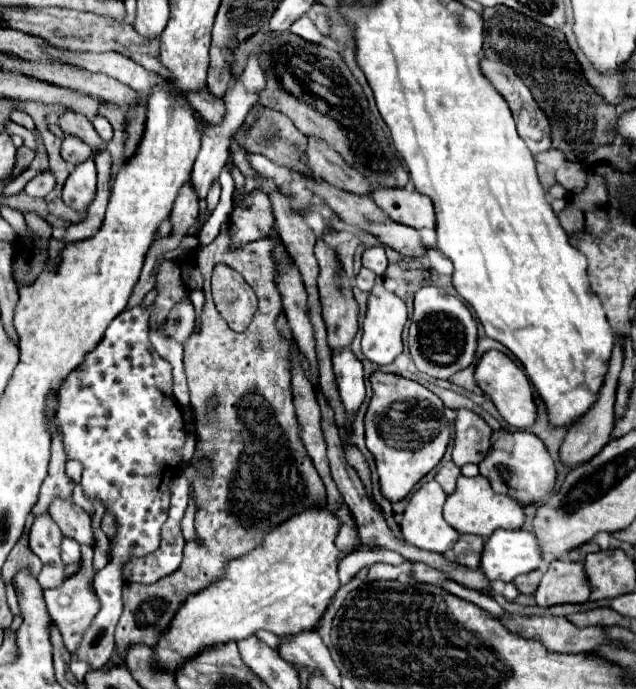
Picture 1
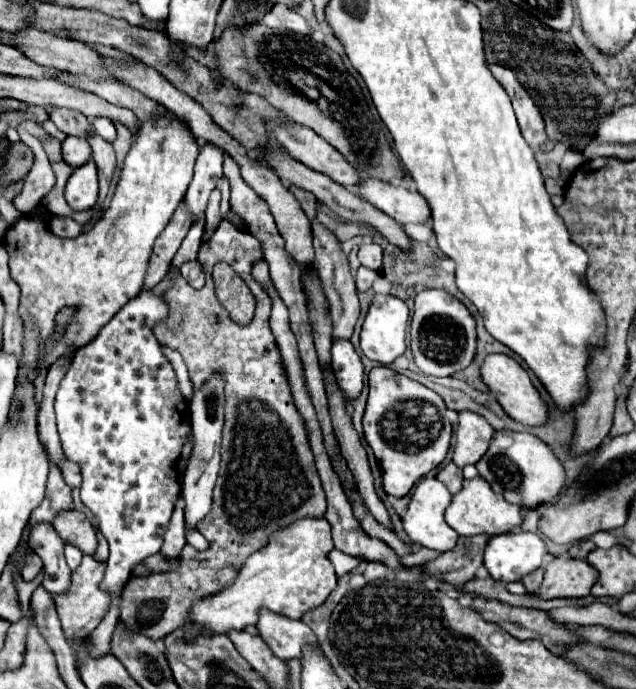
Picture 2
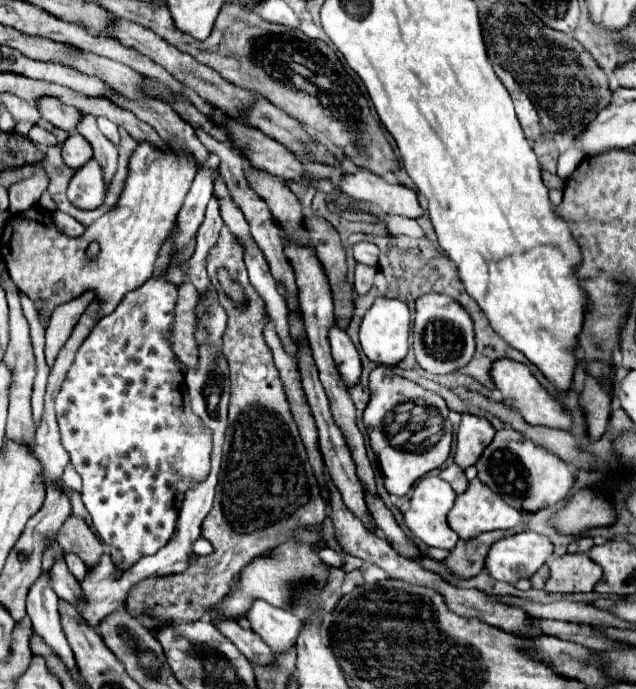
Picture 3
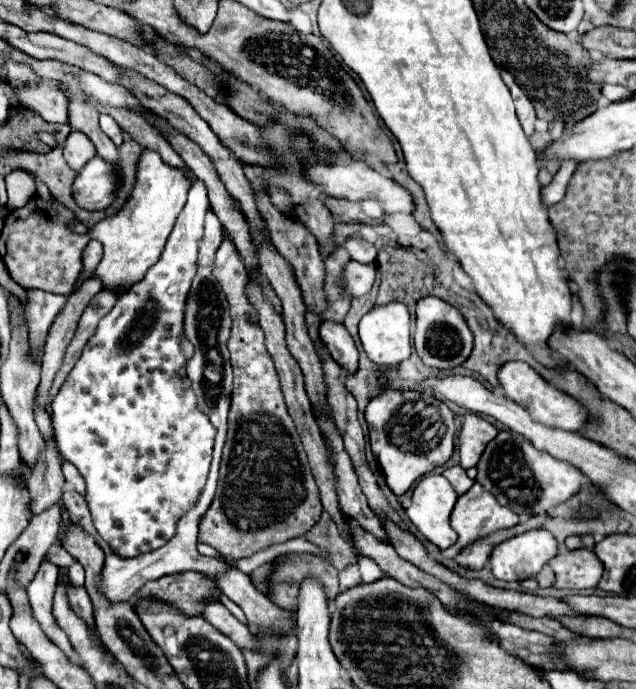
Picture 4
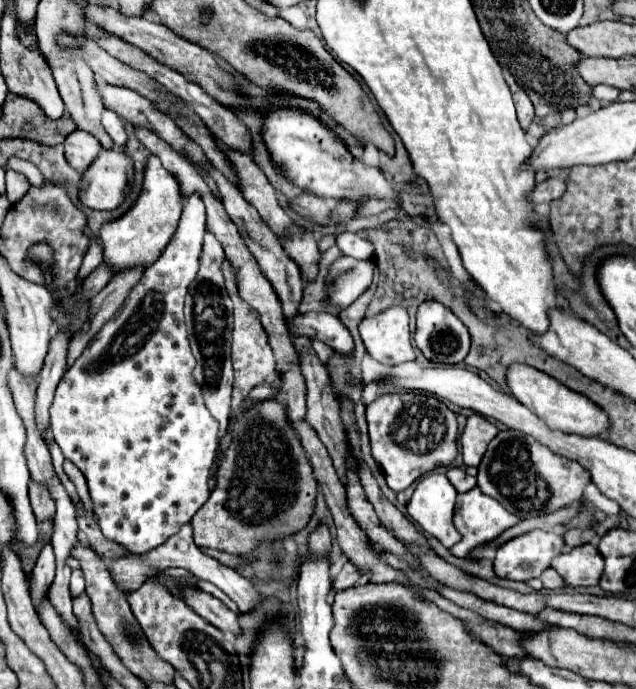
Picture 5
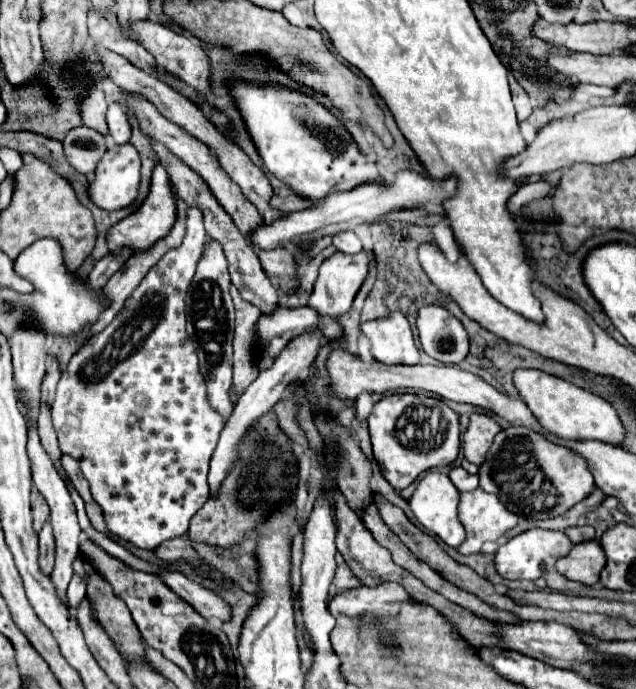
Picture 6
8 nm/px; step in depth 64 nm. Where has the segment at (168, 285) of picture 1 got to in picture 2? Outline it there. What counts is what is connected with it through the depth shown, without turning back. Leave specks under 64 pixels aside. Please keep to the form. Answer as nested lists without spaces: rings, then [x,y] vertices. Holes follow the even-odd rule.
[[[222,220],[210,242],[198,252],[198,262],[206,272],[206,286],[194,290],[178,270],[172,270],[174,286],[164,292],[168,316],[152,330],[160,344],[176,348],[182,354],[194,390],[202,388],[208,376],[220,372],[224,376],[226,402],[222,462],[212,512],[196,524],[196,530],[210,542],[210,548],[198,552],[192,546],[184,546],[182,564],[176,572],[160,572],[140,580],[130,578],[122,592],[120,620],[150,640],[162,640],[176,628],[182,628],[188,622],[188,612],[194,602],[232,584],[242,562],[252,552],[264,548],[272,532],[290,526],[298,518],[322,518],[326,512],[326,496],[314,466],[306,428],[292,402],[280,348],[268,324],[272,300],[256,280],[250,280],[256,260],[264,260],[260,242],[252,234],[240,232],[232,222]],[[216,262],[230,264],[240,278],[246,278],[248,288],[256,296],[256,314],[248,326],[232,322],[226,308],[216,300],[212,279]],[[210,316],[216,318],[214,344],[210,344]]]

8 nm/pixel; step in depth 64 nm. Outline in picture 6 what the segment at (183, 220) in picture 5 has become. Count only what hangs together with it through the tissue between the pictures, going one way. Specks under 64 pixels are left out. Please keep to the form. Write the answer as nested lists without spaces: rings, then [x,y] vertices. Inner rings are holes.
[[[190,206],[186,210],[186,234],[182,238],[182,244],[168,250],[166,256],[160,258],[160,264],[154,264],[148,274],[144,276],[144,280],[138,284],[136,292],[132,292],[132,296],[124,302],[124,308],[118,312],[118,316],[96,336],[92,336],[70,360],[70,364],[66,366],[66,370],[62,372],[62,378],[58,382],[58,390],[56,390],[56,400],[52,404],[52,422],[54,422],[54,430],[58,434],[58,444],[62,454],[68,454],[72,458],[78,460],[82,474],[86,476],[88,484],[90,484],[90,492],[92,498],[98,502],[98,506],[102,508],[104,514],[104,522],[110,534],[118,536],[120,540],[134,544],[138,548],[144,550],[154,550],[156,546],[160,546],[164,540],[182,536],[188,532],[188,524],[190,518],[202,508],[202,504],[210,498],[210,488],[208,488],[208,464],[212,458],[212,452],[216,448],[218,436],[224,428],[222,416],[218,412],[212,410],[208,396],[206,396],[206,380],[198,370],[198,356],[192,348],[192,340],[186,334],[186,318],[184,318],[184,296],[186,290],[194,278],[196,272],[196,264],[204,252],[204,242],[206,242],[206,230],[202,224],[202,212],[196,206]]]

